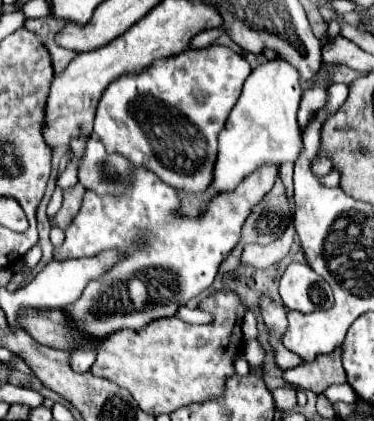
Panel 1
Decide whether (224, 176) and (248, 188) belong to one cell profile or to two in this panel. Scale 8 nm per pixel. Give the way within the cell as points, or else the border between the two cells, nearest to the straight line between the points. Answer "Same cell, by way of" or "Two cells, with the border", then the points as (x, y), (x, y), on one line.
Two cells, with the border (204, 210), (204, 206), (207, 206), (207, 203), (217, 193), (232, 190), (234, 186), (237, 186), (258, 166), (270, 162), (278, 162), (280, 164)

